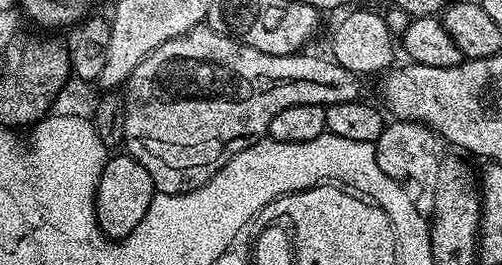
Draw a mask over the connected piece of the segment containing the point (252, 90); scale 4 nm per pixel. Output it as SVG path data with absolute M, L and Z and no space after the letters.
M206 24L196 26L195 29L187 34L182 34L179 38L165 40L165 44L161 44L161 48L149 52L149 56L145 56L145 60L141 60L141 64L137 64L137 68L133 68L133 72L126 80L127 106L125 105L123 110L122 141L126 153L136 158L149 172L158 193L184 194L205 185L219 169L225 164L229 164L229 160L233 160L233 156L237 156L237 152L245 152L245 148L264 141L268 137L267 129L273 120L273 116L277 116L277 112L281 112L281 108L293 108L297 104L317 104L318 106L328 107L333 105L334 102L358 102L364 97L364 79L360 75L341 68L330 57L318 58L315 54L307 53L273 56L265 52L257 52L257 48L249 48L229 36L221 36L217 32L213 32Z

